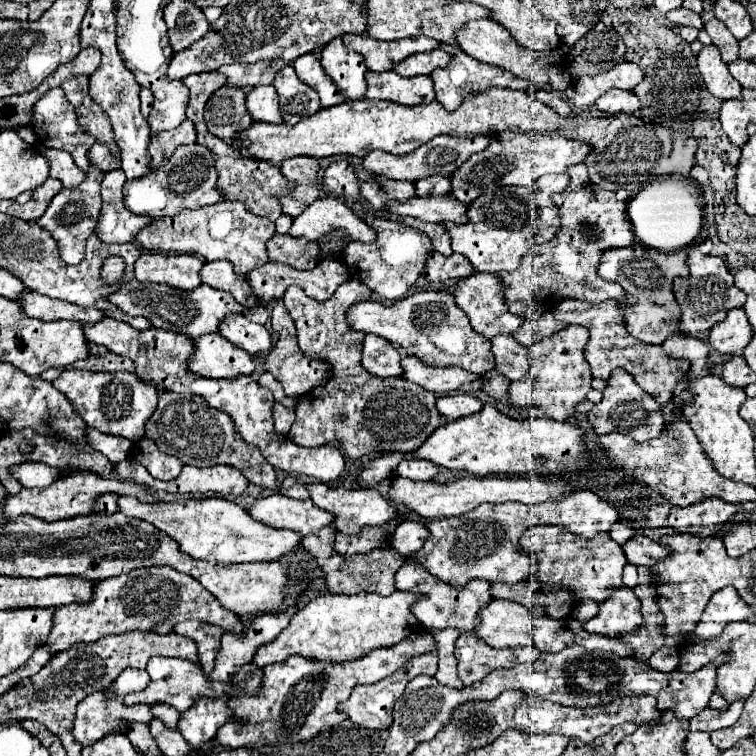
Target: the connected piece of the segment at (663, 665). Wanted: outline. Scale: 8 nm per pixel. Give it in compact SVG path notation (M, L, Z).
M664 645L664 647L660 647L660 649L650 657L648 663L650 663L654 669L658 669L658 671L672 671L672 669L678 667L680 657L678 657L678 651L676 651L674 647Z

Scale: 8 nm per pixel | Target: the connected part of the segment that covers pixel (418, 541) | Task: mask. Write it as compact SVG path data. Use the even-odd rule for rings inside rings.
M406 521L400 523L392 537L392 547L402 553L402 557L408 557L408 553L416 553L420 545L428 539L428 527L420 521Z

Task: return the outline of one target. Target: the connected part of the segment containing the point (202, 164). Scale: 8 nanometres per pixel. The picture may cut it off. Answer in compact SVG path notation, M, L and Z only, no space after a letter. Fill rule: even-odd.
M198 143L180 145L164 167L148 173L146 177L124 183L124 203L136 215L160 219L166 215L176 215L184 209L216 205L220 199L224 199L224 193L218 189L216 181L218 171L214 167L214 153Z

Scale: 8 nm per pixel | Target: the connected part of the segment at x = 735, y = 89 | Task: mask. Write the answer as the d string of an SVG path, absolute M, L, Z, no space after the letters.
M704 45L698 55L698 69L708 91L720 99L740 99L742 87L740 83L728 73L726 63L720 57L720 51L714 45Z

